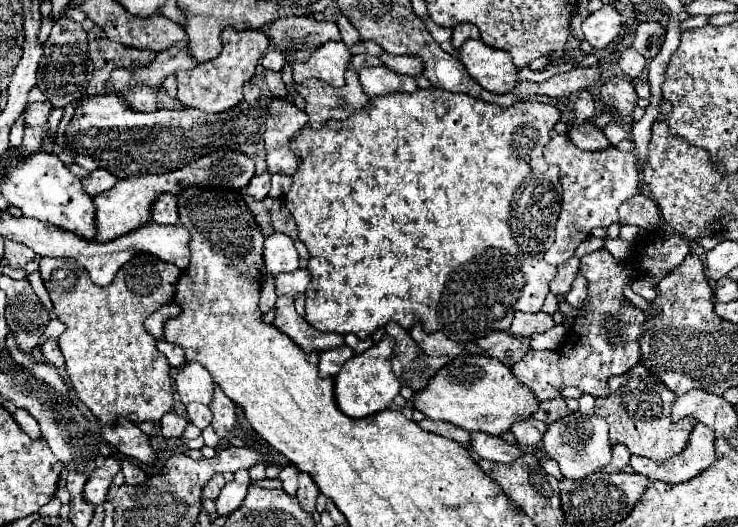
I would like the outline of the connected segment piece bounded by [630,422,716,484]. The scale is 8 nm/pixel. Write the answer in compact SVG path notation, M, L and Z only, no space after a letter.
M694 422L690 440L678 456L674 456L662 464L654 462L654 460L646 460L642 456L632 456L630 466L636 474L646 476L650 482L660 480L666 484L682 484L682 482L692 480L694 476L698 476L700 472L704 472L706 468L710 468L714 464L714 460L716 460L714 438L716 436L714 436L714 432L710 432L710 428Z

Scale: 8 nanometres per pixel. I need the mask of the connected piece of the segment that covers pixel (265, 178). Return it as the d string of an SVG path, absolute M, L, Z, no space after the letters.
M270 172L254 174L250 184L246 186L246 194L254 196L256 200L264 200L268 196L268 190L270 190Z

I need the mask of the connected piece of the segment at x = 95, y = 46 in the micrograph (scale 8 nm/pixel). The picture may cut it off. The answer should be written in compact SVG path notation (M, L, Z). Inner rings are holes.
M94 26L88 32L88 48L90 48L90 58L94 62L94 78L90 80L88 90L104 94L104 80L110 76L110 72L118 66L140 66L148 64L156 58L156 52L150 50L138 50L138 48L126 48L122 44L116 44L108 40L104 30L100 26Z

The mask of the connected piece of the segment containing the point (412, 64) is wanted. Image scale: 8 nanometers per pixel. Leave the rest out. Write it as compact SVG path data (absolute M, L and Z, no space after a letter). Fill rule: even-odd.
M382 52L380 60L384 62L386 68L398 72L398 74L408 74L408 76L416 76L422 72L422 60L414 58L414 56L392 56Z

